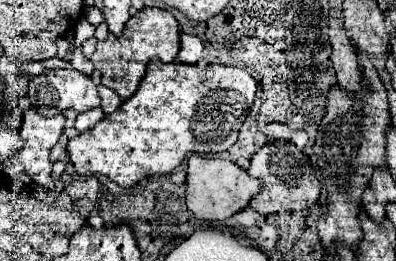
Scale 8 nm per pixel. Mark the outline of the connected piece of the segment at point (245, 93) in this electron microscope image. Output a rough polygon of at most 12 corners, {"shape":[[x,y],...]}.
{"shape":[[149,61],[133,97],[69,139],[121,187],[237,141],[245,69]]}

